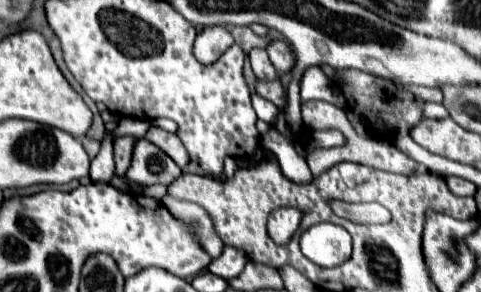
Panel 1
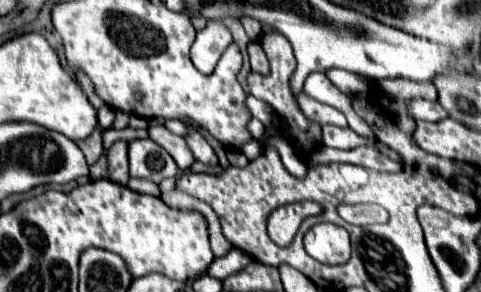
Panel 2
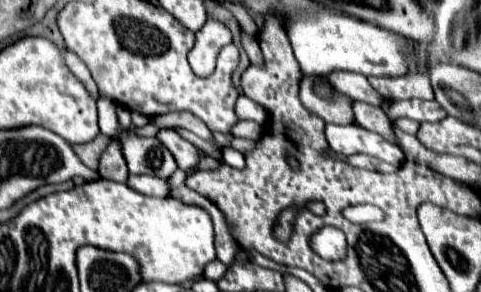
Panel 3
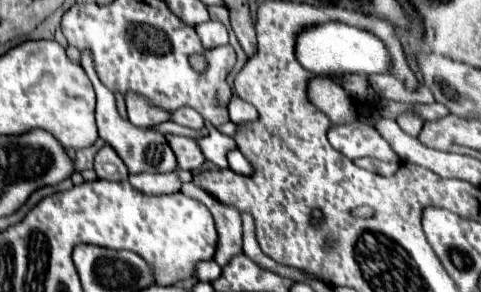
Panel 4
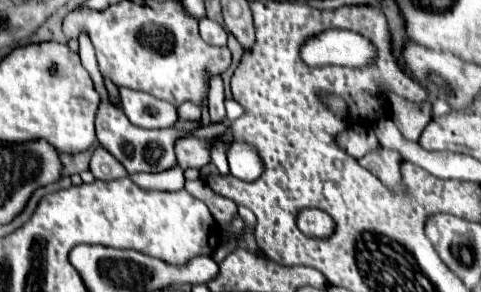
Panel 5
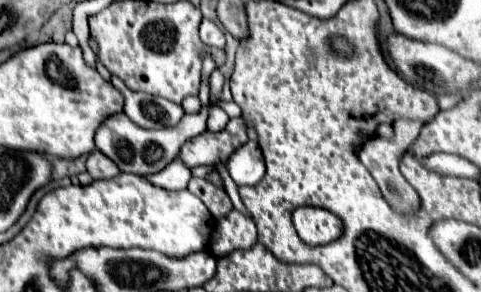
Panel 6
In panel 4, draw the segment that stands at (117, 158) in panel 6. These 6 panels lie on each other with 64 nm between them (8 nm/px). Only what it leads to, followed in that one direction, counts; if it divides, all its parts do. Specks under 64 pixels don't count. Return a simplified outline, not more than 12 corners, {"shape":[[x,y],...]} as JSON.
{"shape":[[80,54],[96,90],[96,126],[130,174],[172,172],[164,134],[124,120],[98,80],[92,54]]}

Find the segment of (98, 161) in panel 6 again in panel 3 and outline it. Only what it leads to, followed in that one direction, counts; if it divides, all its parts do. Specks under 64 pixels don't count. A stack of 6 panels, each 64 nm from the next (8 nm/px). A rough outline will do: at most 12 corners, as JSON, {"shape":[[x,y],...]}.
{"shape":[[118,142],[102,152],[98,174],[114,182],[128,180]]}

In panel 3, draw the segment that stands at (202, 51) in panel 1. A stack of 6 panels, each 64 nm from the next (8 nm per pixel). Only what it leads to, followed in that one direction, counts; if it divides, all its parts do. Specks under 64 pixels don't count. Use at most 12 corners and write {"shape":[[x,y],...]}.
{"shape":[[208,18],[196,32],[188,62],[200,77],[212,74],[216,54],[232,42],[222,22]]}

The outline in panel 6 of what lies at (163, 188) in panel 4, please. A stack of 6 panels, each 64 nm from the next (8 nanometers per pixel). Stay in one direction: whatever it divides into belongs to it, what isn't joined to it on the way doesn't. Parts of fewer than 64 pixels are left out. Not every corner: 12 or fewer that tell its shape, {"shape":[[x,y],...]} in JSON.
{"shape":[[180,158],[148,176],[166,190],[186,188],[192,172]]}

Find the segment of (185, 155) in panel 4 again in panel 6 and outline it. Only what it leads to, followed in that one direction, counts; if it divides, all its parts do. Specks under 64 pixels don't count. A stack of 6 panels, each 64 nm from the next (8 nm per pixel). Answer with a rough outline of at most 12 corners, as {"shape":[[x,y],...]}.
{"shape":[[244,118],[188,140],[188,168],[228,162],[248,142]]}

